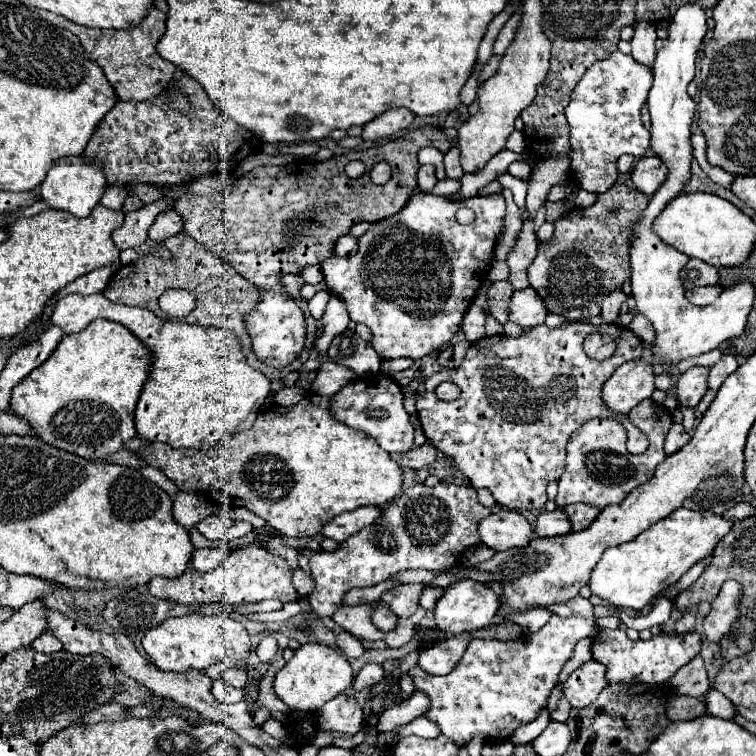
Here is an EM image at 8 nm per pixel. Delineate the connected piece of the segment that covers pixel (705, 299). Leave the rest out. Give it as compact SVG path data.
M702 286L702 288L688 290L686 298L696 306L708 306L720 296L720 292L722 292L722 286Z

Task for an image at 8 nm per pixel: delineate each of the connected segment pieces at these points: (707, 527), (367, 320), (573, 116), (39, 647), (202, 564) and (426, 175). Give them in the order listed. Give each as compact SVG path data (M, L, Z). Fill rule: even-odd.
M680 508L664 520L652 524L632 542L608 548L592 572L590 590L594 596L616 606L642 610L668 586L676 584L678 578L688 572L688 568L710 556L716 544L730 532L732 526L734 522L724 516Z
M414 194L398 214L372 224L372 228L360 238L360 250L354 258L326 260L322 264L324 280L330 292L338 294L346 302L350 318L364 322L372 330L372 346L380 360L418 360L426 354L438 352L460 332L464 312L472 304L478 288L486 282L496 240L504 228L504 216L506 204L502 194L472 196L460 202L450 202L432 194ZM462 206L476 212L474 222L468 226L460 226L456 222L456 210Z
M620 50L592 64L576 84L564 114L570 124L570 174L582 190L594 194L606 192L620 176L618 158L622 154L646 154L650 132L640 120L640 108L650 88L652 70Z
M44 632L44 634L40 634L40 636L32 642L32 650L42 652L42 654L52 654L52 652L62 650L62 644L60 644L60 640L58 640L54 634Z
M216 546L216 548L204 548L204 550L194 550L192 568L198 568L200 572L208 572L214 570L226 556L228 556L230 548L228 546Z
M430 164L420 166L420 170L418 170L418 188L420 188L422 192L426 192L426 190L434 188L436 182L438 182L438 180L436 180L436 176L434 176L434 166L430 166Z

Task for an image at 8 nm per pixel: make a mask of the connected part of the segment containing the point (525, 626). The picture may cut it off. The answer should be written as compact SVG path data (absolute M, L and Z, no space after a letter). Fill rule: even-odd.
M530 608L528 612L516 612L516 616L508 616L508 620L516 622L524 632L538 632L548 620L552 612L544 608Z

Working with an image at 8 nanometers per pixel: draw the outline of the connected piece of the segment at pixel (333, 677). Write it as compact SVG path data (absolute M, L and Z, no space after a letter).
M304 644L300 646L294 656L286 662L286 666L274 678L274 692L276 696L290 708L302 712L316 712L328 700L342 694L352 684L352 668L344 654L336 648L322 646L322 644Z

